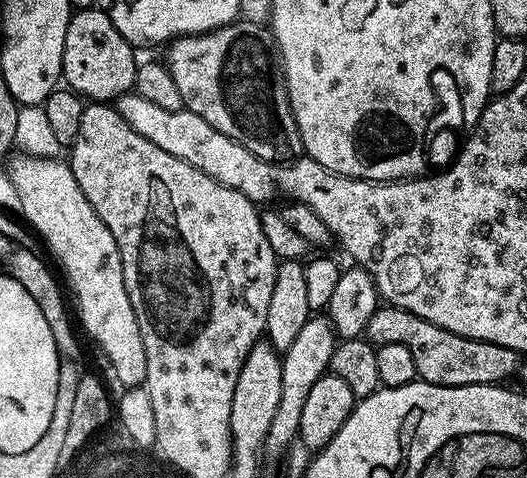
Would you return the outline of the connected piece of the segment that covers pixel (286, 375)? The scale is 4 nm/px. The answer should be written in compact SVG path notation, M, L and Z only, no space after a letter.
M311 315L304 323L304 327L297 332L292 345L281 354L280 403L276 406L276 415L272 418L272 427L268 427L268 435L262 448L265 460L281 462L286 456L286 450L298 437L300 415L304 412L304 403L308 400L316 379L326 376L335 344L336 334L329 317Z

